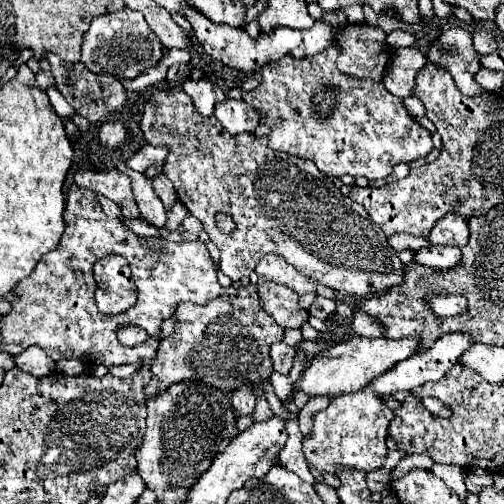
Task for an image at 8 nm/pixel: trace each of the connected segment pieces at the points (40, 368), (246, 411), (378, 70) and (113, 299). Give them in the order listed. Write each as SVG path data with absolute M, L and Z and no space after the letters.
M27 347L23 353L15 355L15 367L35 375L35 377L45 377L55 369L55 361L47 357L47 353L39 347Z
M241 387L233 391L233 409L237 417L245 417L255 411L255 395L249 387Z
M367 23L347 25L337 33L337 49L341 51L337 67L353 77L381 81L389 61L387 33Z
M107 255L93 267L97 291L95 301L101 313L117 315L137 301L137 287L131 279L129 265L123 257Z

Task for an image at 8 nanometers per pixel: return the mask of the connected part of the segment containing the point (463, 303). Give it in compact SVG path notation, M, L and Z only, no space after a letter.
M433 295L429 305L439 317L455 317L467 311L467 299L461 295Z

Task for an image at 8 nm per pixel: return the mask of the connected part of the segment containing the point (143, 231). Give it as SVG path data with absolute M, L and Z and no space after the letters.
M126 219L125 224L131 227L131 231L135 231L137 235L157 235L157 229L151 227L145 219Z

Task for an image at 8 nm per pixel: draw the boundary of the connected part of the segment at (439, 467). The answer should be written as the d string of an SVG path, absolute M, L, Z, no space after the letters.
M435 463L433 465L433 473L437 477L443 477L443 481L459 495L459 499L465 499L465 469L459 469L459 465L443 465L443 463Z

